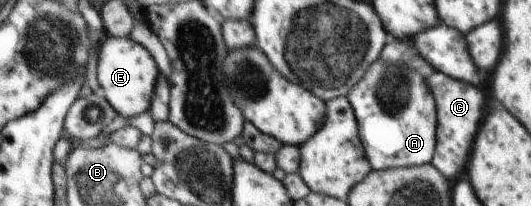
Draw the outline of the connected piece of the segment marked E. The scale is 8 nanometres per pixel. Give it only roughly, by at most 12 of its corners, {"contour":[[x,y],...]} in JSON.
{"contour":[[135,40],[98,50],[101,93],[123,117],[149,108],[159,68]]}

